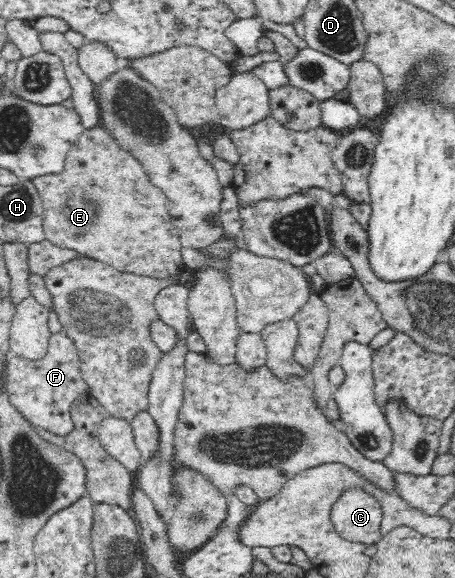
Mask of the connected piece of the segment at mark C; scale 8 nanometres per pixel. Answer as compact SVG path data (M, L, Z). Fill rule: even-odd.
M347 488L330 511L335 531L345 540L376 545L381 534L381 504L363 488Z

